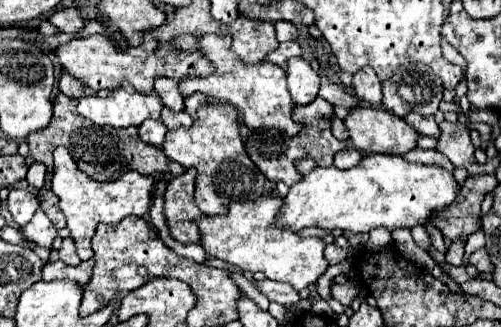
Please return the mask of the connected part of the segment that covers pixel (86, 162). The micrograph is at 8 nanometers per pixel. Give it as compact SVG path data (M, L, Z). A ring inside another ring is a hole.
M62 92L56 94L52 122L44 130L30 134L26 142L30 146L30 154L34 156L34 160L44 162L47 168L46 174L52 171L52 152L58 146L64 146L72 154L78 168L84 170L94 180L106 180L106 182L116 180L120 174L128 170L136 170L140 174L154 174L154 172L168 174L168 176L184 174L184 166L168 160L160 148L140 142L138 128L110 128L110 126L96 126L92 122L86 122L76 112L76 100L64 96Z

